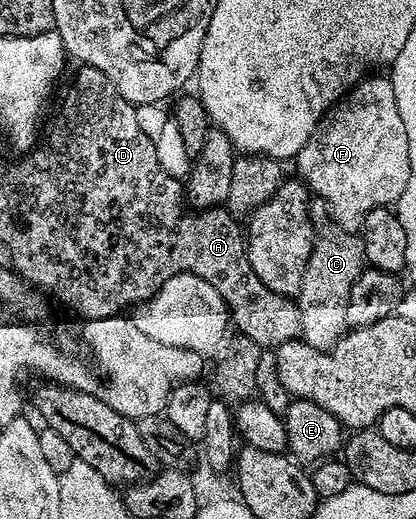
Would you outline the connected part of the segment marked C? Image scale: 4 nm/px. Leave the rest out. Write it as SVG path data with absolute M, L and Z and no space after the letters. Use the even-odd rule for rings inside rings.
M333 228L330 234L314 237L311 260L303 272L301 290L295 295L301 316L301 338L317 350L333 349L347 333L347 306L352 285L366 269L365 249L356 233Z

